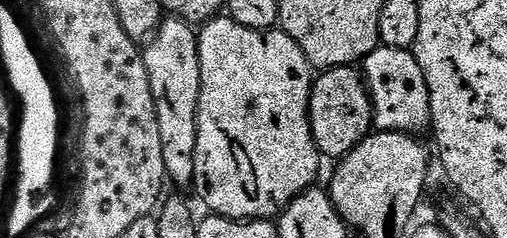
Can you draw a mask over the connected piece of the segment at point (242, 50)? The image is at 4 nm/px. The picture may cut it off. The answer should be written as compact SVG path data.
M217 16L210 22L203 23L199 31L200 39L200 67L202 68L202 88L200 89L200 103L198 104L198 144L194 156L194 190L200 193L200 198L209 206L213 215L221 218L235 218L237 220L272 220L293 202L298 195L304 193L313 185L316 173L320 170L322 155L314 144L314 136L308 119L310 96L314 81L314 68L306 60L302 48L289 34L279 28L271 30L255 30L238 24L233 18Z

